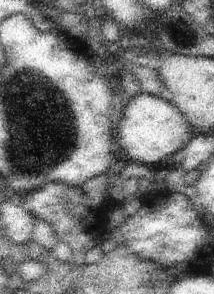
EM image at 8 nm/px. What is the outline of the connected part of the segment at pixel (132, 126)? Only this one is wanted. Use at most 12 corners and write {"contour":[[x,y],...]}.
{"contour":[[139,92],[115,128],[127,160],[155,166],[193,130],[159,96]]}

